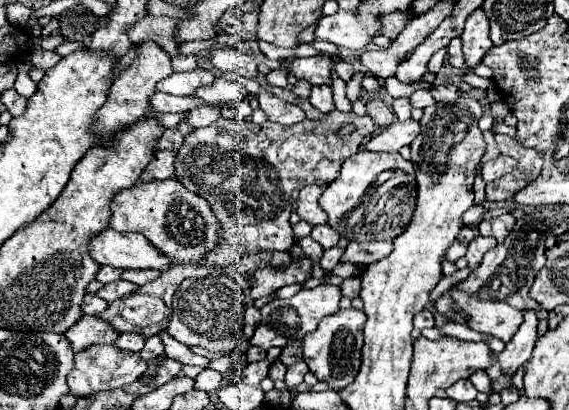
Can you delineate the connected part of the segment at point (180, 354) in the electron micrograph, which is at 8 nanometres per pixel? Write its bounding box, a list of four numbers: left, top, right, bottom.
[160,331,208,367]

